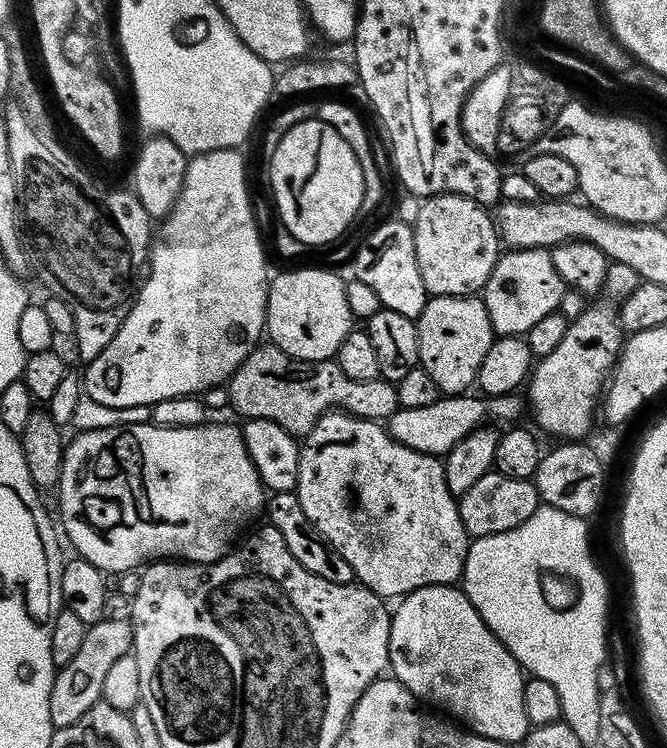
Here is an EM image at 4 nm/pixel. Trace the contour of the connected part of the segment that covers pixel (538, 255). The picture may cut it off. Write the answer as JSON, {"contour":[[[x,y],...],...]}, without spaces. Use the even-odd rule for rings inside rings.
{"contour":[[[513,248],[505,251],[496,260],[494,270],[482,290],[482,299],[486,306],[486,314],[490,314],[490,326],[496,336],[524,336],[532,326],[542,318],[557,311],[566,289],[564,280],[554,270],[552,253],[547,248]]]}

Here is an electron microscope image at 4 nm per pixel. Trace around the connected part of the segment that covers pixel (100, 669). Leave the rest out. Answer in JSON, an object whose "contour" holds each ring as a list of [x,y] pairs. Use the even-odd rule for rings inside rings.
{"contour":[[[105,618],[99,620],[97,624],[88,625],[86,639],[82,641],[82,647],[79,648],[78,654],[70,658],[70,662],[64,668],[57,671],[52,689],[50,690],[50,722],[53,729],[65,728],[90,706],[101,703],[102,700],[102,682],[106,682],[106,673],[110,671],[110,666],[118,662],[118,658],[129,655],[132,652],[132,625],[127,619],[111,620]]]}

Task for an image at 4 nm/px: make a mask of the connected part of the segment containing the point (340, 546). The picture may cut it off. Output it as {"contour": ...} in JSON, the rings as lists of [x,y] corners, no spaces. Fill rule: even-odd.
{"contour":[[[339,410],[327,412],[308,431],[308,435],[303,437],[300,450],[298,482],[294,491],[297,498],[302,502],[302,510],[306,510],[306,518],[310,518],[310,522],[314,522],[314,526],[318,526],[318,530],[322,530],[326,542],[330,542],[330,546],[334,546],[334,550],[338,550],[338,554],[342,554],[342,558],[346,558],[346,562],[350,562],[350,570],[354,570],[356,580],[371,590],[374,595],[381,598],[389,598],[388,596],[403,598],[409,592],[425,588],[426,586],[438,586],[439,584],[455,585],[463,577],[470,537],[466,526],[462,526],[460,505],[457,497],[453,496],[450,489],[446,486],[446,474],[444,473],[443,463],[437,457],[427,456],[418,450],[410,450],[406,446],[397,444],[395,438],[388,433],[388,429],[383,423],[367,420],[366,418],[358,418],[350,415],[348,412]]]}

